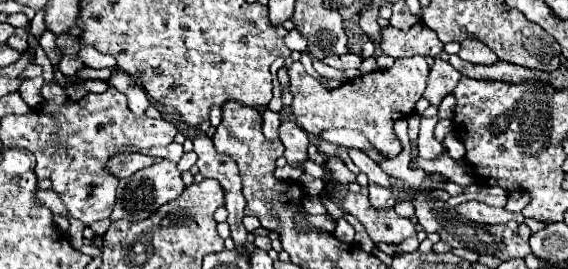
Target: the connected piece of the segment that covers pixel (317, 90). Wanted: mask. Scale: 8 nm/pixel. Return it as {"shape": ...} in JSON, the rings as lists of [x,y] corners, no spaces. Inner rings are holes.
{"shape":[[[423,56],[399,58],[389,70],[377,70],[361,78],[347,80],[345,84],[333,90],[325,88],[319,80],[309,76],[303,70],[303,64],[297,60],[287,70],[289,92],[293,94],[291,112],[299,122],[299,126],[309,134],[321,134],[329,128],[353,128],[363,132],[379,154],[395,158],[403,150],[403,146],[393,130],[393,124],[397,118],[407,118],[414,111],[415,103],[423,95],[427,85],[427,70],[429,70],[429,64],[423,60],[425,60]],[[395,70],[401,70],[401,74],[393,74]]]}

